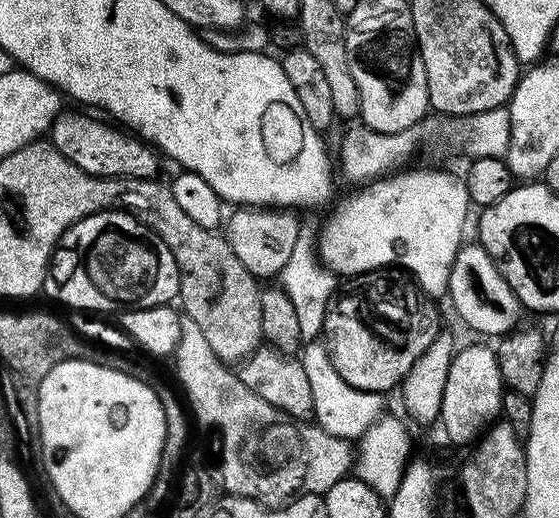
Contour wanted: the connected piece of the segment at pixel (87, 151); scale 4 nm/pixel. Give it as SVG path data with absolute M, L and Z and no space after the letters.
M64 110L56 116L51 124L49 143L58 152L65 154L65 158L69 158L69 162L73 162L73 166L81 166L81 170L85 170L85 174L124 176L138 180L156 179L160 175L160 157L157 155L156 149L138 135L132 134L106 119L103 120L94 120L91 116L82 116L79 112Z

